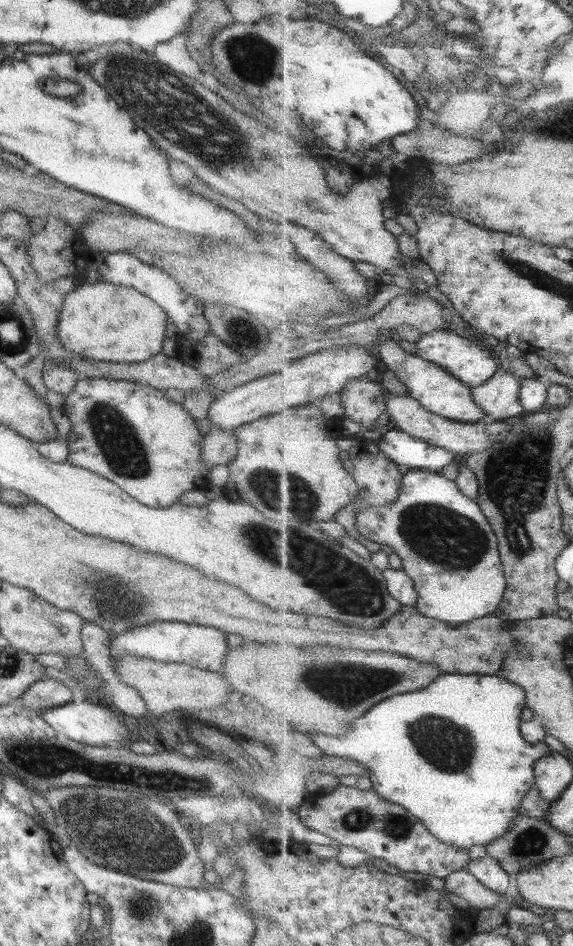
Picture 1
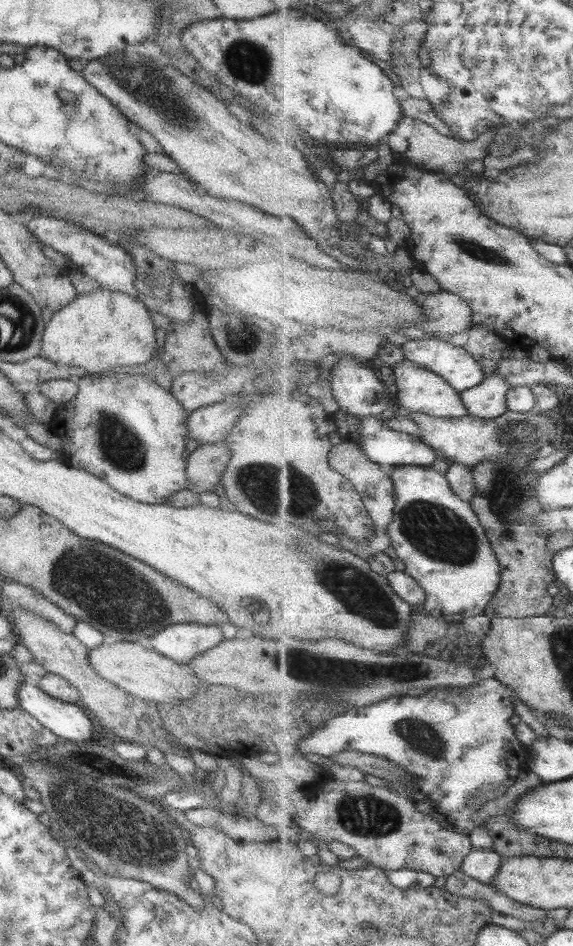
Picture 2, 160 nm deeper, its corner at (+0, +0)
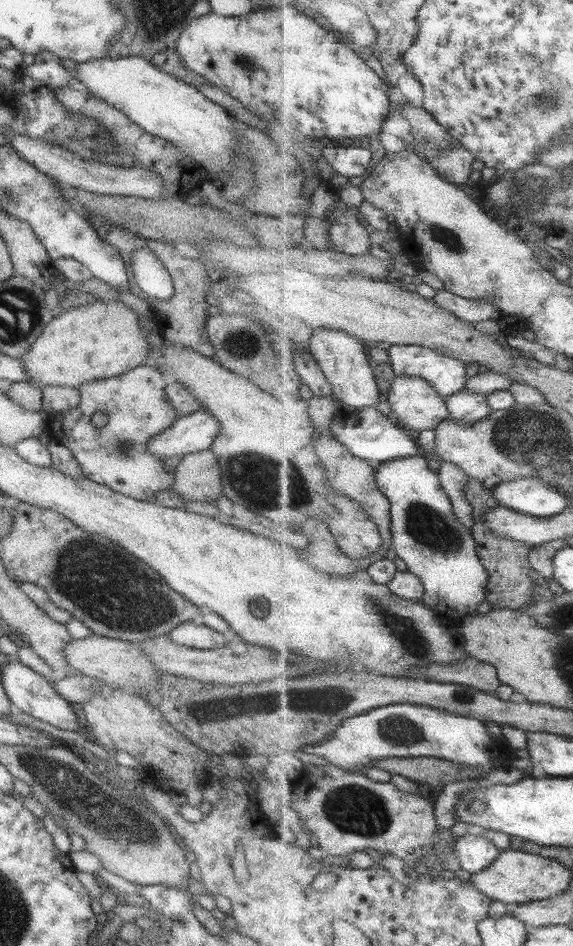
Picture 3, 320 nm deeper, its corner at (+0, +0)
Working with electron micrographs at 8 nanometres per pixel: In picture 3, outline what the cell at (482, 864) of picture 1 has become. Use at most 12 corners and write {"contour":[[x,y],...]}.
{"contour":[[471,832],[454,848],[463,870],[479,874],[502,853],[490,838]]}

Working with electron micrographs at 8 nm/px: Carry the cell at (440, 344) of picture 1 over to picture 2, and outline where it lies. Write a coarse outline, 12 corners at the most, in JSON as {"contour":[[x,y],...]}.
{"contour":[[447,338],[408,340],[404,358],[444,378],[459,394],[485,372]]}

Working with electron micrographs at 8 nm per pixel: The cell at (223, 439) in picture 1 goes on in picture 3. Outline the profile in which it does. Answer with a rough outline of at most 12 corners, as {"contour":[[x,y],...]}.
{"contour":[[208,448],[185,454],[170,489],[185,501],[222,496]]}

